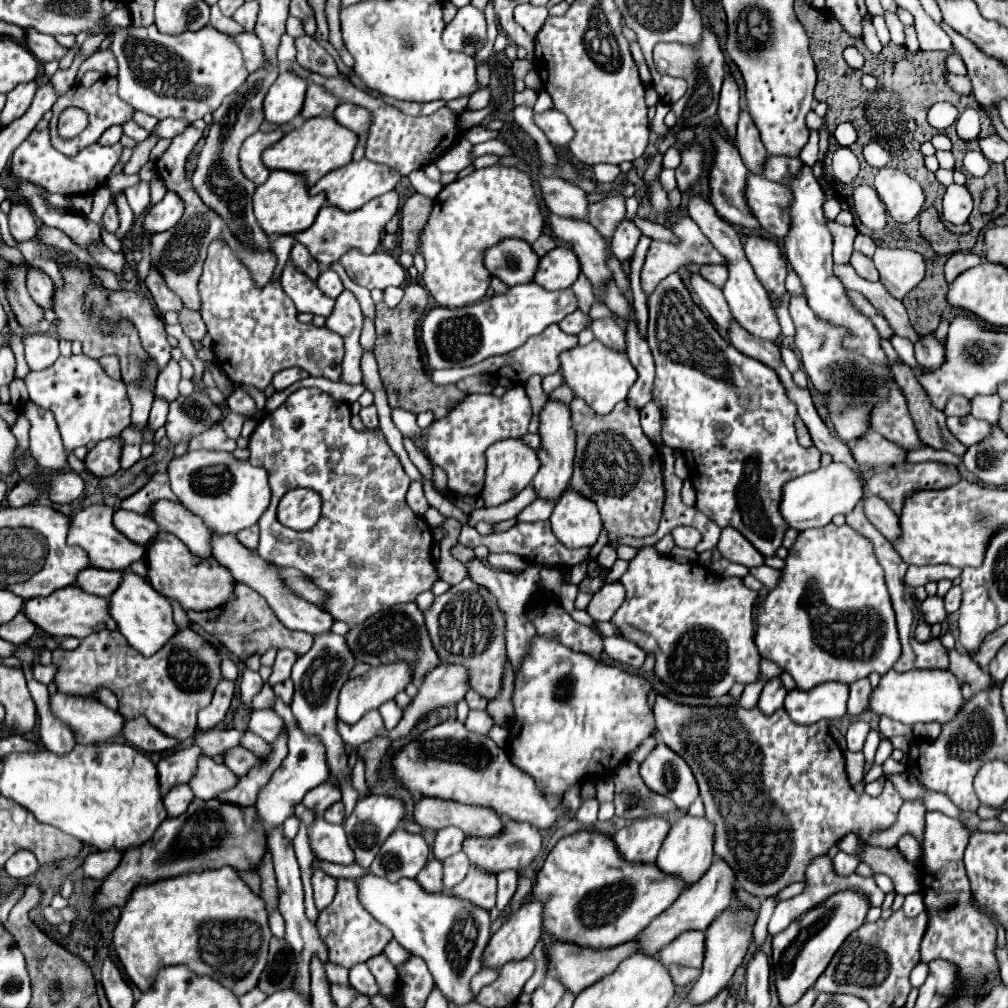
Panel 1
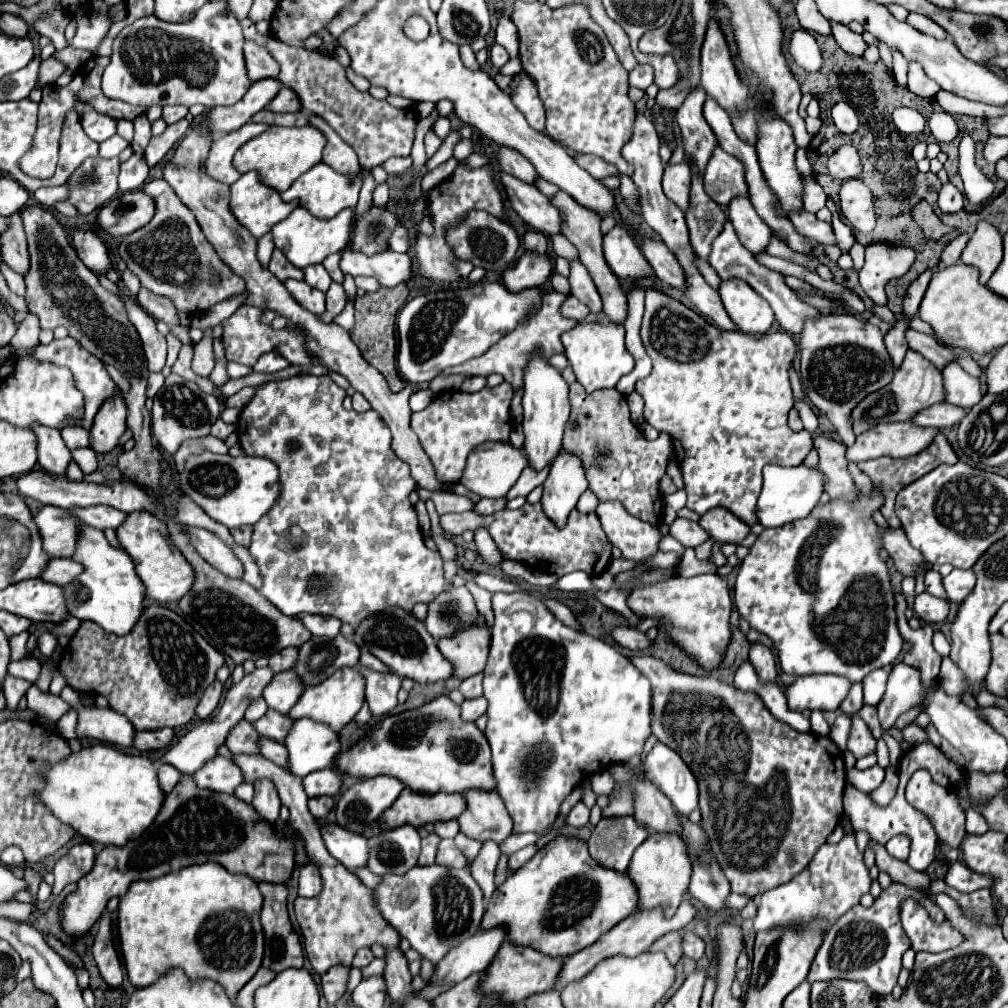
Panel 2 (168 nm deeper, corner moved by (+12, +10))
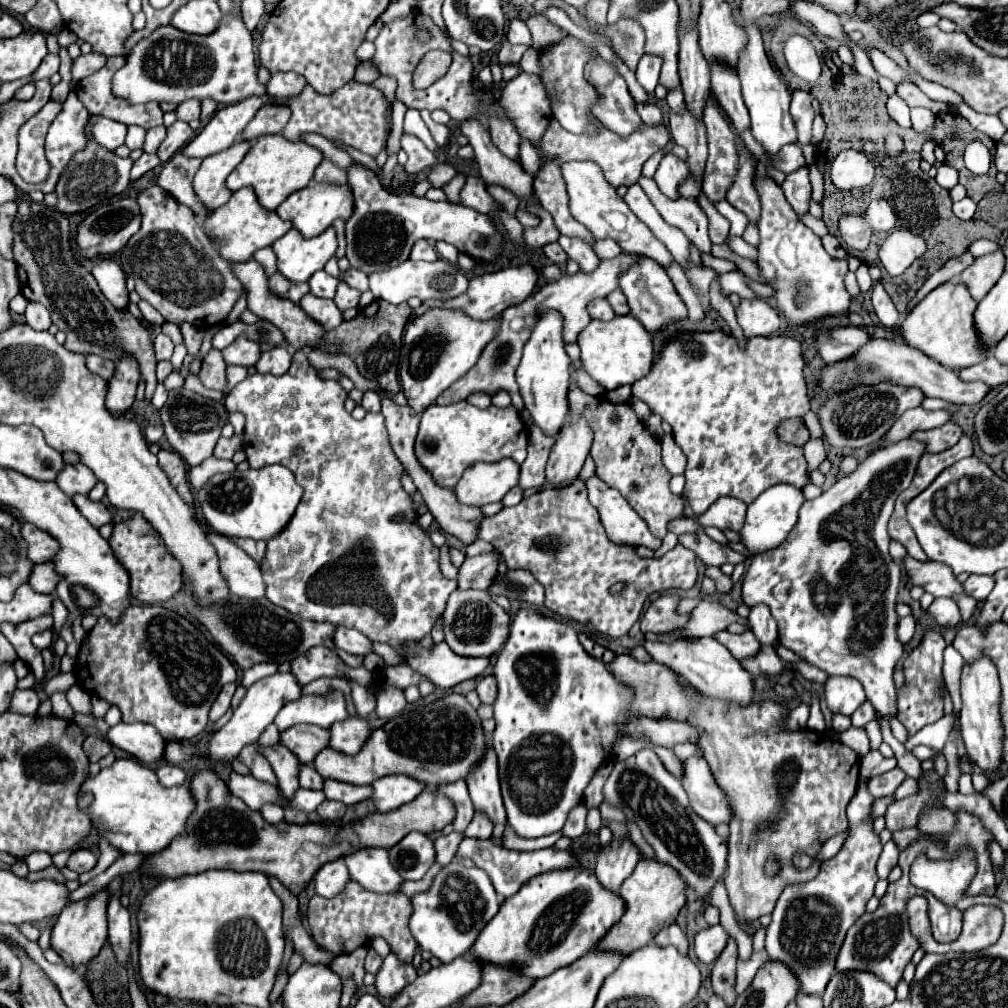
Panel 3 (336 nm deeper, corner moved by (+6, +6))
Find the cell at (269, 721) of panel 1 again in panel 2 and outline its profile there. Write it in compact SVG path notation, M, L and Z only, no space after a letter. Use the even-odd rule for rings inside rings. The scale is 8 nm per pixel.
M268 710L266 716L254 724L254 728L260 732L260 736L284 744L286 736L288 736L288 732L292 728L292 724L294 724L292 718L280 714L276 710Z

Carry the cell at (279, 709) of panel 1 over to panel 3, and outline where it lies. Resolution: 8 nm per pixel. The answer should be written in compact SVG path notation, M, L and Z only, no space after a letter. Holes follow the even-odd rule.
M352 716L346 722L336 722L330 726L328 748L346 754L356 754L370 734L372 734L372 726L368 724L368 720L360 720Z

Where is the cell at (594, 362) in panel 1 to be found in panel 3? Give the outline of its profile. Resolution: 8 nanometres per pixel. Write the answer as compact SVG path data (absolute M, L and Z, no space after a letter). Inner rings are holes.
M632 314L616 316L610 322L592 320L578 334L578 346L580 346L580 360L586 372L594 382L604 386L606 390L616 390L624 384L634 384L636 380L640 380L650 372L654 360L652 338L646 332L646 328L638 320L634 320Z

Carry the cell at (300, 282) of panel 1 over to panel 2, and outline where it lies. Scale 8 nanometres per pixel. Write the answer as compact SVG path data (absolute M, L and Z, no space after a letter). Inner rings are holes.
M286 280L284 286L306 310L310 310L312 314L318 314L318 316L324 314L326 302L324 302L324 294L320 290L314 290L306 282L298 282L298 280Z

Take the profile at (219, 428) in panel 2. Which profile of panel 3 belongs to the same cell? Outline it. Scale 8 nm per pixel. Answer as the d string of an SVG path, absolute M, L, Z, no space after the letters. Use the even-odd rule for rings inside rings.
M234 434L232 438L220 438L216 448L214 448L214 456L218 458L232 458L236 450L242 448L242 436Z

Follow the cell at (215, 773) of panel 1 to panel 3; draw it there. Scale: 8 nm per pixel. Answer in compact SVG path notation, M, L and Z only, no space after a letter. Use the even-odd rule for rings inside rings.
M230 772L230 780L226 780L226 786L252 810L258 810L266 802L278 804L278 792L274 792L276 788L272 784L256 780L254 776L240 776L236 772Z

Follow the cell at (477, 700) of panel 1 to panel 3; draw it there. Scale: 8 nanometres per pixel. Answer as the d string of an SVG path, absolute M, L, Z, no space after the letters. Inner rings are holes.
M484 676L476 684L476 694L478 694L482 704L494 704L494 700L496 700L496 682L494 682L494 676Z

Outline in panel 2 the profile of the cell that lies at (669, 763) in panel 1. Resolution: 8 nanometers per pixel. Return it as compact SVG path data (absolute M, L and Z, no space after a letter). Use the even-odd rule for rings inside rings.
M658 742L652 752L644 756L644 770L682 814L688 816L698 808L698 782L688 764L672 748Z

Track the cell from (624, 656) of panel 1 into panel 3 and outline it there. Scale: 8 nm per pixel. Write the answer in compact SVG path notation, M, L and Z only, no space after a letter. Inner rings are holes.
M682 638L670 644L644 640L642 646L652 656L652 660L666 664L678 674L682 674L696 690L710 694L714 698L732 700L738 704L752 702L752 676L742 668L740 660L736 660L732 652L724 644L720 644L716 638L694 638L694 640Z

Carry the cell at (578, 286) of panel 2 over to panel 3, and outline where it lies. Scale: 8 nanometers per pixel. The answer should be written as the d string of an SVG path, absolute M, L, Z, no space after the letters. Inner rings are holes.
M560 236L558 244L562 246L562 250L568 254L570 260L578 262L580 272L594 272L594 268L598 268L600 260L596 256L596 252L592 250L590 244L586 244L580 238L568 238L568 236Z

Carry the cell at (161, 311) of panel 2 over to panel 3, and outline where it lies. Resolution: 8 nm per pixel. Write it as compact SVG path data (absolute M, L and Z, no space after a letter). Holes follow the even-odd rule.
M178 324L182 336L184 336L184 346L188 348L188 352L192 356L198 354L200 346L202 346L202 338L204 338L204 330L194 328L194 324Z

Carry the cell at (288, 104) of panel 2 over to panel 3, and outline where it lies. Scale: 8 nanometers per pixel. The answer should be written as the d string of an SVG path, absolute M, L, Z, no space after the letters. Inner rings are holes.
M266 104L264 108L258 110L258 114L254 116L254 120L250 120L250 124L244 128L242 138L244 140L256 140L264 134L278 134L284 130L286 122L290 118L290 108L284 104Z

